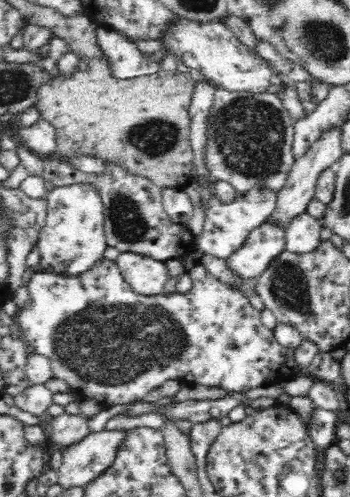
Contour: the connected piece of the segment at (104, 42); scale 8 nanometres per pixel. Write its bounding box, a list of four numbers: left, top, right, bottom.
[96,25,162,78]

